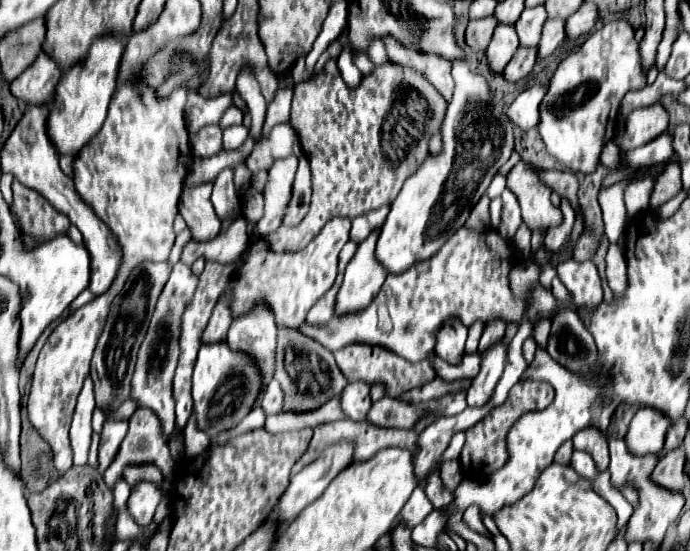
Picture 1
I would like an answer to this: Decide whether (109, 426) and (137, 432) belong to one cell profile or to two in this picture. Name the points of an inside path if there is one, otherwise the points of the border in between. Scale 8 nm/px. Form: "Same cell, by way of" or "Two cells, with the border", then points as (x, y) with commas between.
Two cells, with the border (103, 474), (111, 465), (111, 462), (115, 460), (116, 453), (128, 432), (128, 420)

